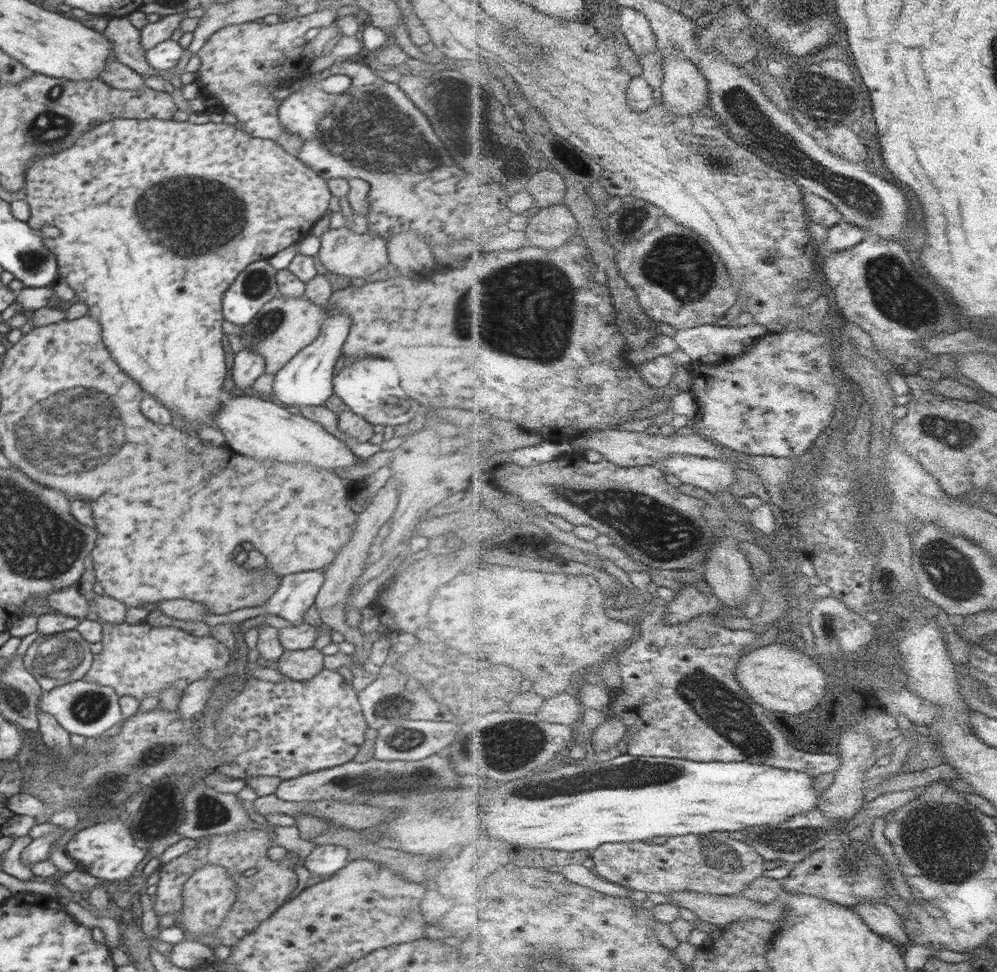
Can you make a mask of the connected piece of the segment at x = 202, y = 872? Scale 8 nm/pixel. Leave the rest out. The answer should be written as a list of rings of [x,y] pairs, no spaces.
[[[206,864],[196,869],[192,877],[186,880],[182,890],[183,906],[178,919],[180,928],[184,932],[192,933],[195,938],[200,933],[217,931],[237,897],[235,887],[234,879],[228,875],[223,866]]]

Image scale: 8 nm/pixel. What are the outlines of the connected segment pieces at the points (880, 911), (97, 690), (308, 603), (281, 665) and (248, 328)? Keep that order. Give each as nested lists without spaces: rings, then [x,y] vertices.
[[[862,901],[857,911],[865,918],[866,924],[878,934],[894,938],[897,942],[911,942],[905,919],[898,915],[894,906],[876,901]]]
[[[84,679],[53,688],[39,698],[39,711],[51,714],[61,728],[69,734],[87,738],[100,738],[101,734],[124,720],[119,696],[110,686],[102,686]]]
[[[324,569],[283,576],[278,590],[265,604],[267,615],[286,619],[292,626],[304,624],[303,616],[315,604],[324,581]]]
[[[315,647],[307,650],[285,650],[276,662],[276,669],[288,680],[304,681],[317,676],[324,669],[324,655]]]
[[[276,296],[266,302],[247,325],[242,326],[241,342],[248,350],[261,354],[265,360],[266,374],[275,375],[284,365],[289,365],[291,358],[300,350],[316,340],[325,314],[324,305],[316,304],[305,296]]]

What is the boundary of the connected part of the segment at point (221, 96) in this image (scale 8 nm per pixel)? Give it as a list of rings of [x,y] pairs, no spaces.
[[[295,17],[276,24],[256,23],[256,21],[233,24],[215,32],[202,48],[195,53],[201,60],[196,80],[201,92],[216,98],[224,111],[235,115],[248,135],[275,141],[290,155],[298,155],[302,142],[282,130],[278,120],[278,104],[274,98],[274,88],[269,82],[293,78],[301,79],[312,60],[303,55],[304,35],[308,32],[304,17]]]

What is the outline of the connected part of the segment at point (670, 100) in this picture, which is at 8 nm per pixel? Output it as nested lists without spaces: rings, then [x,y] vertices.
[[[661,50],[665,60],[665,83],[662,88],[664,103],[676,114],[696,114],[706,112],[708,104],[712,103],[709,79],[699,69],[699,66],[681,50]]]

